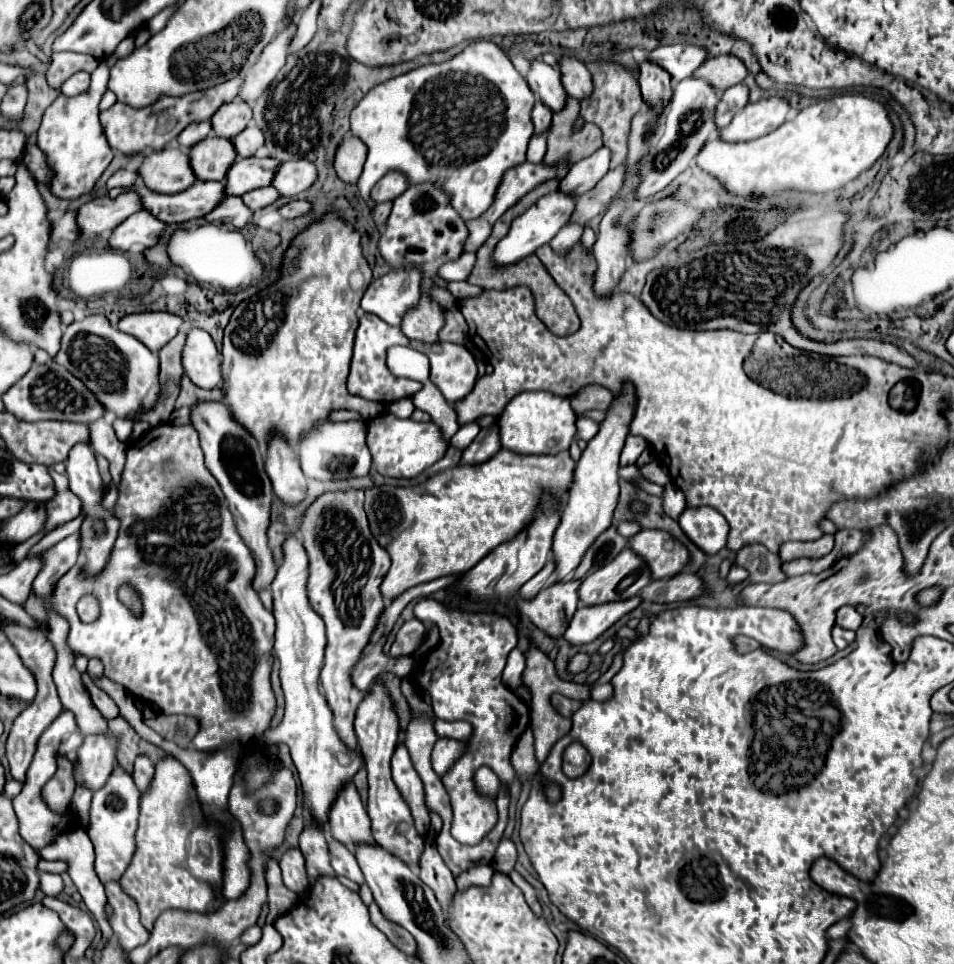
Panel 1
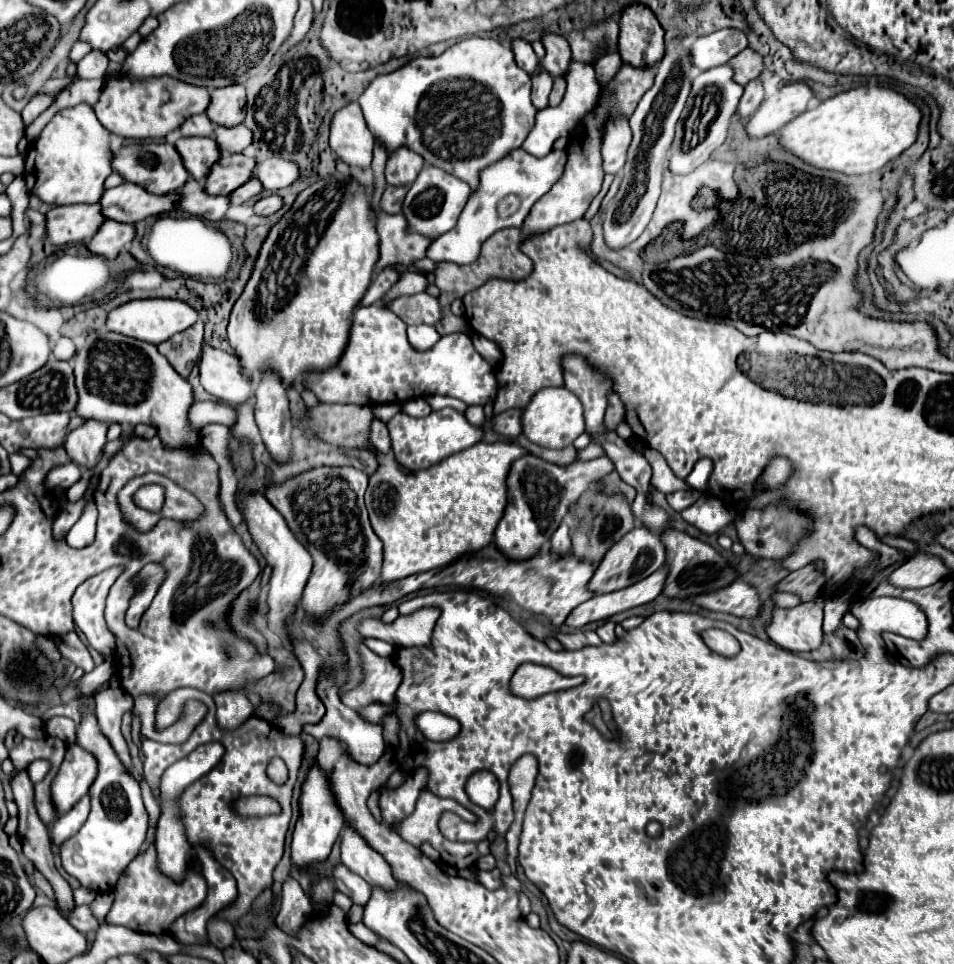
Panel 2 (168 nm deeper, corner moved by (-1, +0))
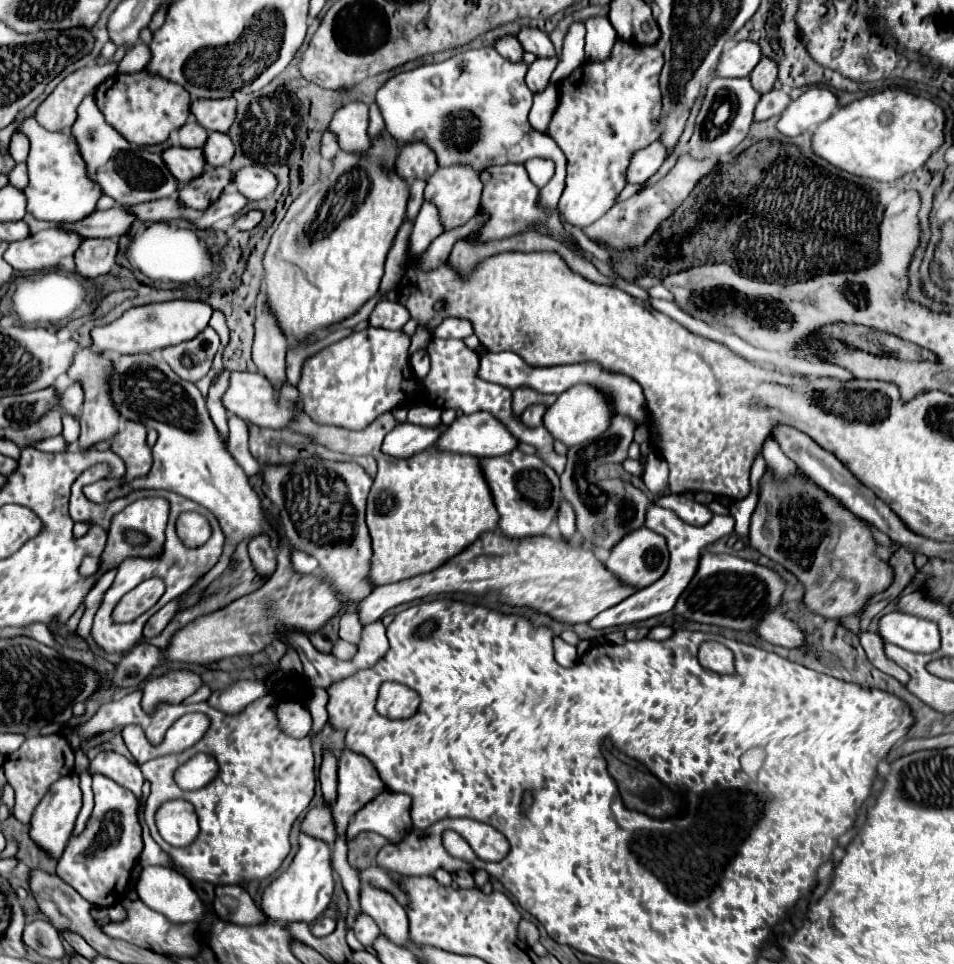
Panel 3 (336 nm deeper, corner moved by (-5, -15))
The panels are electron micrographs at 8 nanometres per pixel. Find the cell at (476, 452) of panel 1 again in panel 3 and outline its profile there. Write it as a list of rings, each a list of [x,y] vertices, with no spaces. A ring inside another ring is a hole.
[[[534,404],[534,406],[530,406],[528,410],[522,412],[522,422],[530,424],[530,426],[540,426],[544,412],[546,412],[544,404]]]

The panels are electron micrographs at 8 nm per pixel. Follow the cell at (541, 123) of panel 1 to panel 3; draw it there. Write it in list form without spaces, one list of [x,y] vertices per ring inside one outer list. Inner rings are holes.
[[[536,58],[534,64],[530,64],[528,74],[526,74],[526,84],[532,92],[540,92],[546,88],[552,70],[556,68],[558,58]]]

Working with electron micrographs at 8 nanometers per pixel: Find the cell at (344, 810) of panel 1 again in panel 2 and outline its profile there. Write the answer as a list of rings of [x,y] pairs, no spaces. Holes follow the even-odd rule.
[[[348,823],[342,829],[340,849],[342,863],[350,871],[364,877],[370,885],[380,885],[384,889],[396,887],[396,879],[392,877],[392,869],[388,869],[388,861],[384,861],[384,857],[380,857],[380,853],[376,853]]]

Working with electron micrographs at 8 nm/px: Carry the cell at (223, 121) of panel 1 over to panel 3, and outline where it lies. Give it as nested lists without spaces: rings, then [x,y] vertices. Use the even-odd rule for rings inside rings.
[[[192,100],[190,112],[208,132],[228,132],[234,122],[236,100]]]

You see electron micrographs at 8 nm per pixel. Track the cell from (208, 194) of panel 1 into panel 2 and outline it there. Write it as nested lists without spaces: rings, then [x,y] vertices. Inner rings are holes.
[[[122,183],[114,189],[108,189],[102,199],[102,213],[106,219],[120,223],[138,223],[154,215],[166,215],[176,209],[180,193],[172,195],[154,195],[136,183]]]

